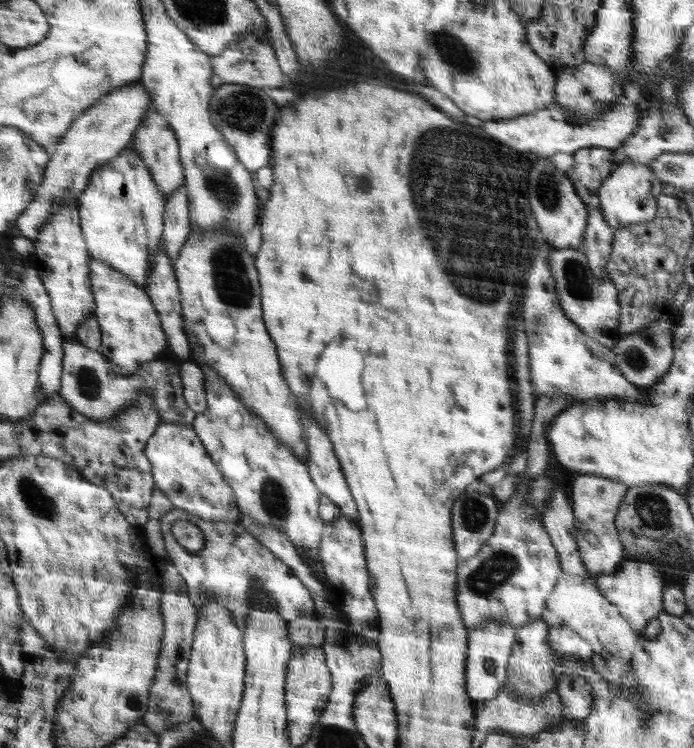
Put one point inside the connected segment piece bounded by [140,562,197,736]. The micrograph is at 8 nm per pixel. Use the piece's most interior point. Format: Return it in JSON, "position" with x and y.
{"position":[169,702]}

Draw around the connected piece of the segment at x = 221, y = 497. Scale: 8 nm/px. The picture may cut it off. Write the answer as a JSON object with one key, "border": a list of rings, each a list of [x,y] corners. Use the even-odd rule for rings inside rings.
{"border":[[[162,423],[149,440],[145,456],[152,466],[153,484],[176,509],[192,512],[207,521],[239,521],[240,508],[234,502],[233,490],[190,425]]]}

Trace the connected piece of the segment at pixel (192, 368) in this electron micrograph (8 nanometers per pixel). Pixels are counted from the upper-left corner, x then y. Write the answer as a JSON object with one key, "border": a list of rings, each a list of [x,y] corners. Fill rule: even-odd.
{"border":[[[192,360],[181,362],[179,370],[185,400],[196,414],[203,413],[208,408],[206,394],[204,394],[204,381],[206,380],[203,370]]]}

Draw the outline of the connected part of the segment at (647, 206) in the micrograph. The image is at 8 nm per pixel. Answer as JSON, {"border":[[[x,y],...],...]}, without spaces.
{"border":[[[628,159],[613,169],[596,194],[600,200],[600,209],[607,218],[613,231],[630,224],[645,223],[653,220],[657,209],[657,196],[661,193],[662,184],[649,165]]]}

